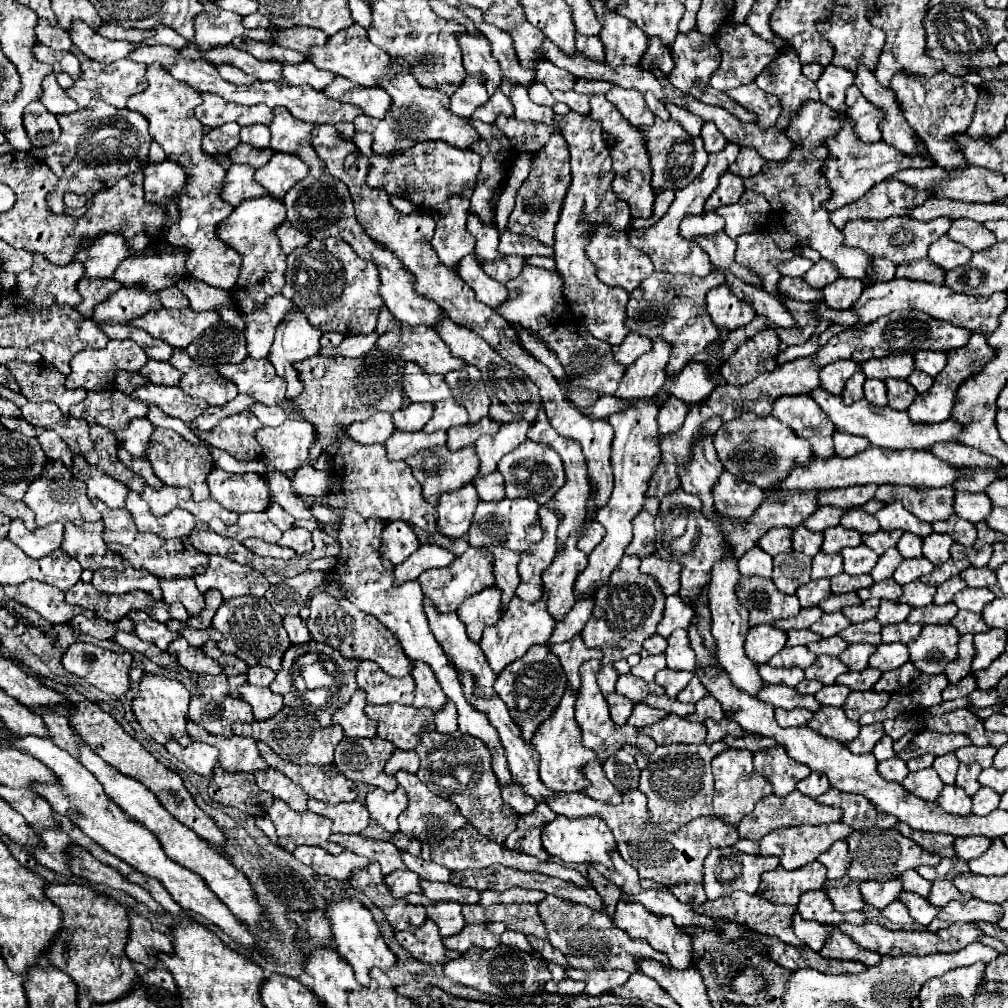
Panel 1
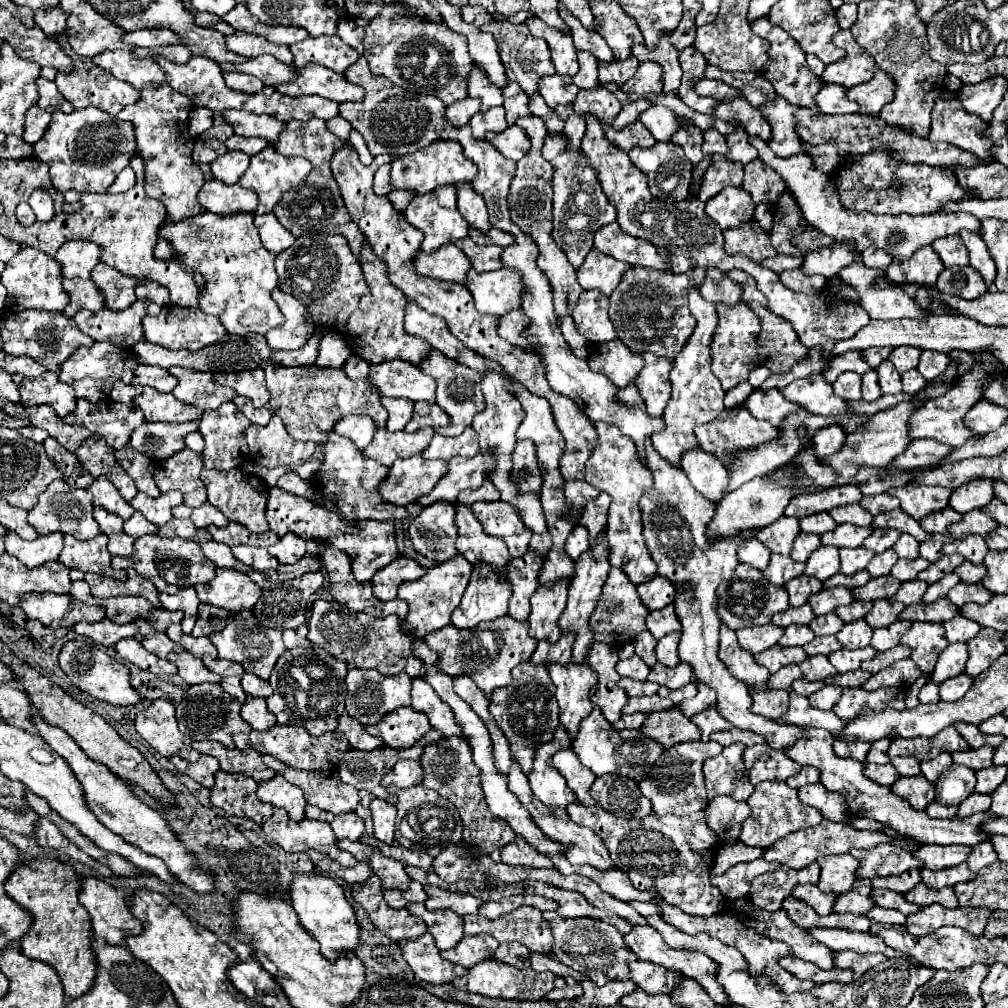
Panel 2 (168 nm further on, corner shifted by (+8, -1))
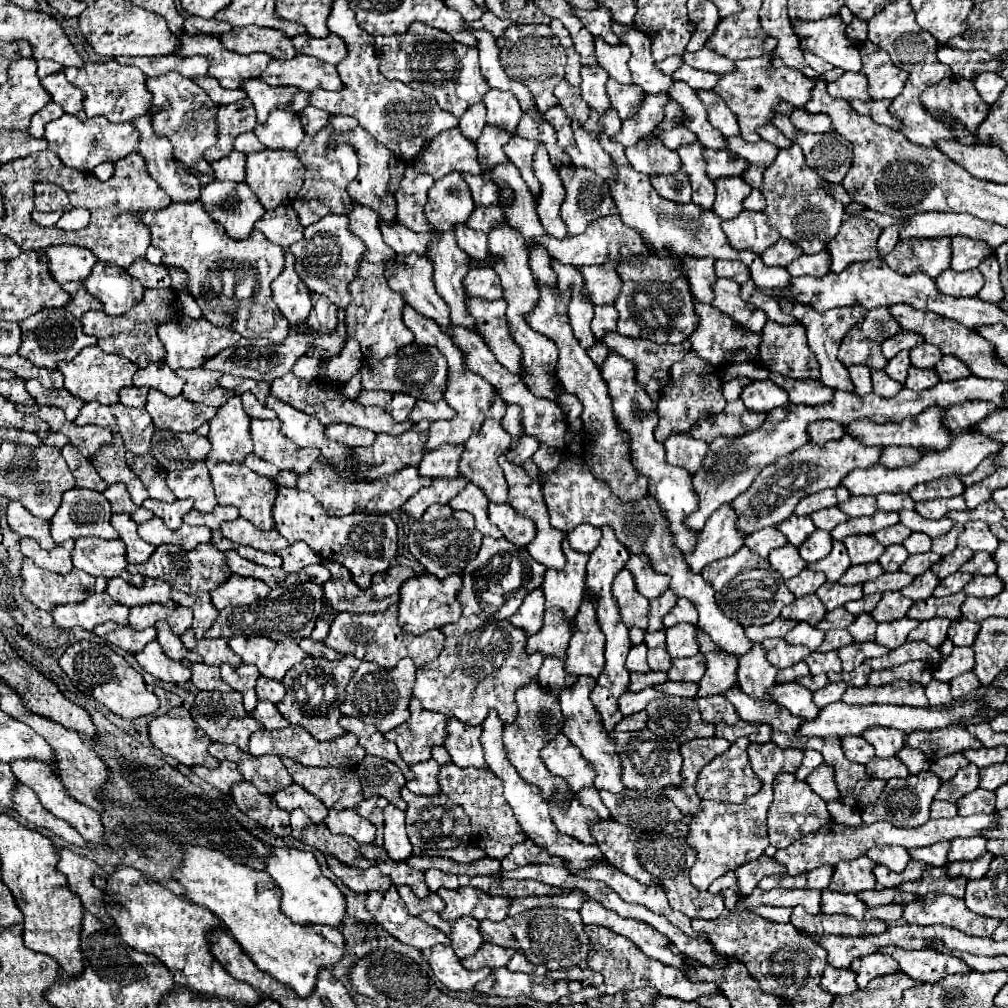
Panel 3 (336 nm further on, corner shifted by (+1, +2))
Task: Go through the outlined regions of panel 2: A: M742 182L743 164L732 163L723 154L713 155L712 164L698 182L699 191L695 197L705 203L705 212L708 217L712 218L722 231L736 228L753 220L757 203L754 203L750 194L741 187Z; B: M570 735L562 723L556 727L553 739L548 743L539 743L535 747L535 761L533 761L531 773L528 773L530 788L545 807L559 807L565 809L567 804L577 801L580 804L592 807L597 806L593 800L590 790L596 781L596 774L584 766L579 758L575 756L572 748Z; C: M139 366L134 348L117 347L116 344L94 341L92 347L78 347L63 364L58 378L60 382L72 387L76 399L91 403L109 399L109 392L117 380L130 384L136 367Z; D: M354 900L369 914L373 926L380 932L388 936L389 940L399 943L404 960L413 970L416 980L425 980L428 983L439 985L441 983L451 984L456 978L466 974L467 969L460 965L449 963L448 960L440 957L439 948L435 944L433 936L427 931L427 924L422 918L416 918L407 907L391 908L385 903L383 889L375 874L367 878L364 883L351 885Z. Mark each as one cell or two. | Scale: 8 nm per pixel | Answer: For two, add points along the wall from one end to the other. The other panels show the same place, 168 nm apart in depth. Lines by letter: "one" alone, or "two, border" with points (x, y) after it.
A: two, border (740, 187), (734, 185), (724, 187), (704, 202)
B: two, border (570, 749), (558, 751), (550, 763), (563, 777), (577, 800)
C: one
D: two, border (426, 930), (422, 935), (402, 940), (399, 943)

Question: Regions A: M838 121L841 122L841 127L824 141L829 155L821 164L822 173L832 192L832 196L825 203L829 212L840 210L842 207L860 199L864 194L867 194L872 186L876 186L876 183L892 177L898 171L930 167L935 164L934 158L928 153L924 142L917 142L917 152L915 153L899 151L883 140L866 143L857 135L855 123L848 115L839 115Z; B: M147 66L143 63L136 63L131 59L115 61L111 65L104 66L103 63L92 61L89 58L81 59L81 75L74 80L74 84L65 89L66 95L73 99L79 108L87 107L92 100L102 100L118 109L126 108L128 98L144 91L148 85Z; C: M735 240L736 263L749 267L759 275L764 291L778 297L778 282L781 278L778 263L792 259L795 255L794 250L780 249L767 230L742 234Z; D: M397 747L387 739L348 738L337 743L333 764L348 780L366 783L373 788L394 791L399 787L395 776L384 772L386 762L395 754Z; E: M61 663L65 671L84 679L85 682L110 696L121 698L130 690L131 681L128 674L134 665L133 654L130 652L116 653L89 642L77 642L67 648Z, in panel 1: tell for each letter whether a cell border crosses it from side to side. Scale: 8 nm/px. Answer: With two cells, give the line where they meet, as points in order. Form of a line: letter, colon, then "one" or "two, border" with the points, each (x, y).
A: one
B: one
C: one
D: one
E: one

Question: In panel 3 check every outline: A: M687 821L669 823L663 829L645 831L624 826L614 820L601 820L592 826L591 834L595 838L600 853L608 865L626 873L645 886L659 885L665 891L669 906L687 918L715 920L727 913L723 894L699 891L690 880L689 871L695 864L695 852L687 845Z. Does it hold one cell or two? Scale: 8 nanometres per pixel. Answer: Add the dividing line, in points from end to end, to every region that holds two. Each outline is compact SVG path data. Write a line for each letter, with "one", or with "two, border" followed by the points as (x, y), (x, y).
A: one

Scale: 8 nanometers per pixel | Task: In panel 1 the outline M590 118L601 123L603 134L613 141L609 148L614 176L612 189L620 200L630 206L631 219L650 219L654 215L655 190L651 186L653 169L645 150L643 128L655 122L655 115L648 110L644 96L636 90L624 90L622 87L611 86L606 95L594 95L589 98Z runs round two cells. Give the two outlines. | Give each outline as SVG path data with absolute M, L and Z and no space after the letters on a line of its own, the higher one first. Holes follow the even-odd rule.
M612 85L610 92L605 96L632 127L643 130L643 128L654 124L655 115L648 110L644 96L637 94L636 90L624 90L622 87Z
M594 95L589 98L590 118L601 123L603 134L613 141L609 148L609 158L612 159L614 176L612 189L620 200L630 206L631 219L650 219L654 215L655 190L651 186L653 169L645 150L643 130L632 127L629 121L612 106L605 95Z

